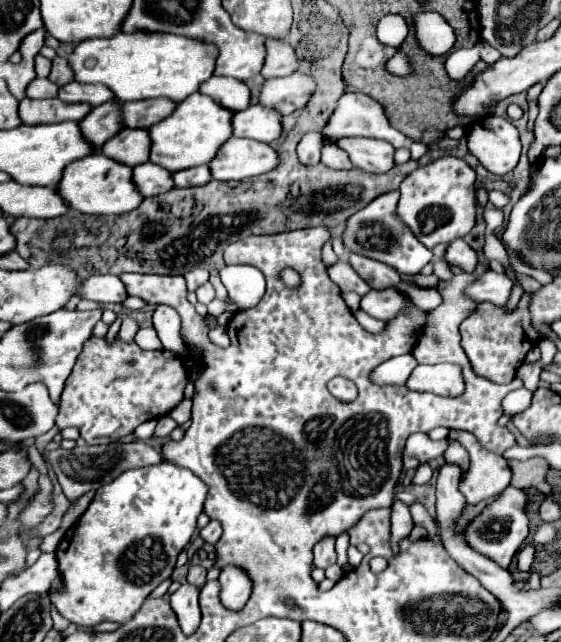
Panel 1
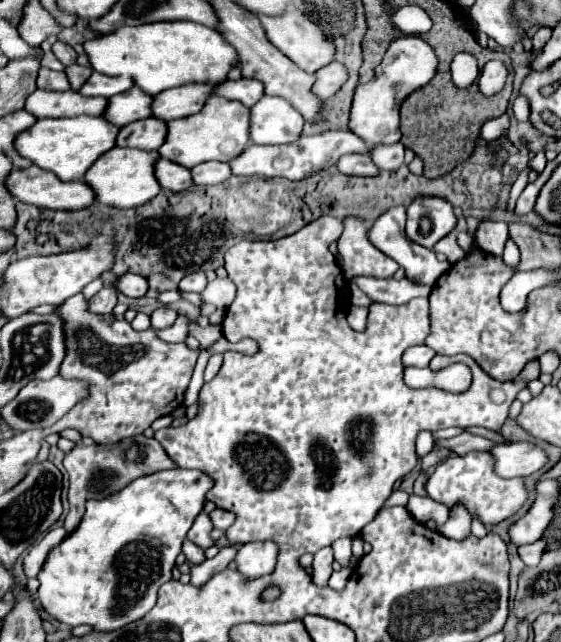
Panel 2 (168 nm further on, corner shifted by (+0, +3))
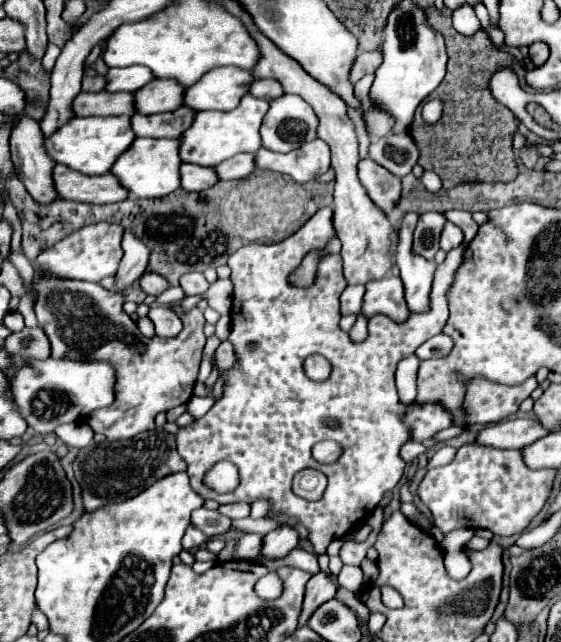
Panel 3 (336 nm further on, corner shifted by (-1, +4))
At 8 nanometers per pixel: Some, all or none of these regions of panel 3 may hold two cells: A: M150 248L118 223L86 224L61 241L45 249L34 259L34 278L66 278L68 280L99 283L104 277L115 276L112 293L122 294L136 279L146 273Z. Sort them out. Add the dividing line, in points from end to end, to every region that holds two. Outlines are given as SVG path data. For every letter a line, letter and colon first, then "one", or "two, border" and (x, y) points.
A: two, border (124, 230), (120, 243), (123, 253), (114, 275)

